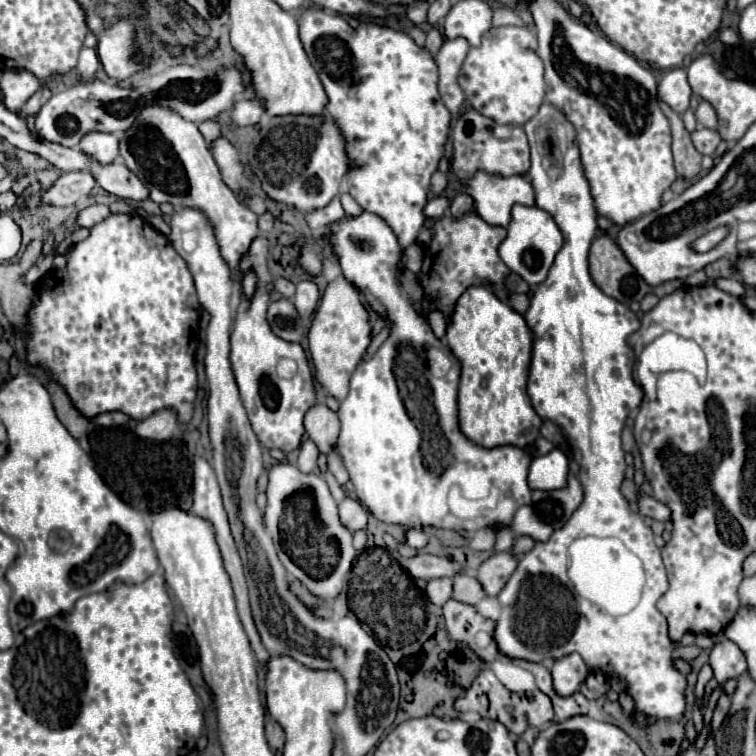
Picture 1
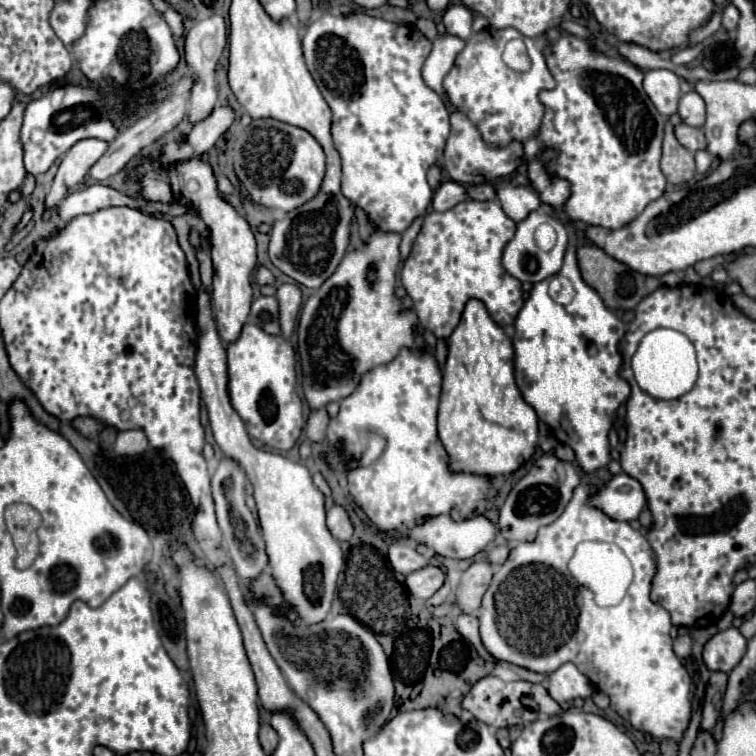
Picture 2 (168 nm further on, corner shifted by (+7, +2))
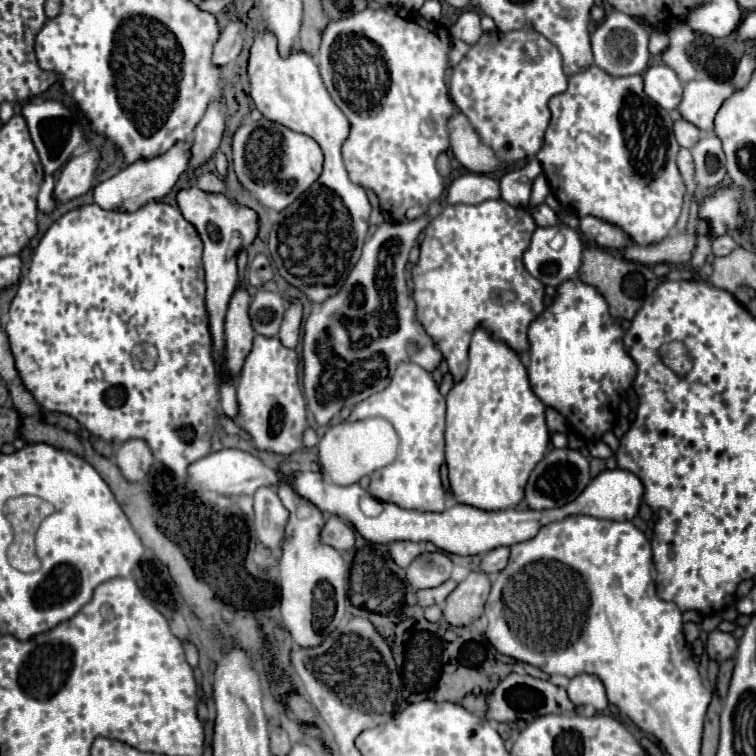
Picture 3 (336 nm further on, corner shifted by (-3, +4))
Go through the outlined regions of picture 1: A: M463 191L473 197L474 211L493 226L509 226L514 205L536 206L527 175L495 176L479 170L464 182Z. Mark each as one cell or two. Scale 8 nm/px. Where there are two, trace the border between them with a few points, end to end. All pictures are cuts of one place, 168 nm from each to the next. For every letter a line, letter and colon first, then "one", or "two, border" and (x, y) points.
A: one

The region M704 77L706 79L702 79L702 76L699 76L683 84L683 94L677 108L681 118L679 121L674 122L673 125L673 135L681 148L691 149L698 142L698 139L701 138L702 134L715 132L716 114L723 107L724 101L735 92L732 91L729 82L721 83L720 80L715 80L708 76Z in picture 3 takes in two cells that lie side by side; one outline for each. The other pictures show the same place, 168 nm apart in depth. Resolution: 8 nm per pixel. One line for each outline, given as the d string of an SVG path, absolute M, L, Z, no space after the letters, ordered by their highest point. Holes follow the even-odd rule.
M704 76L687 81L683 84L683 94L677 110L681 119L693 123L702 134L715 132L715 117L723 107L724 101L730 98L732 91L730 83Z
M680 118L679 121L674 122L673 135L681 148L691 149L701 138L702 132L698 127L693 126L693 123Z

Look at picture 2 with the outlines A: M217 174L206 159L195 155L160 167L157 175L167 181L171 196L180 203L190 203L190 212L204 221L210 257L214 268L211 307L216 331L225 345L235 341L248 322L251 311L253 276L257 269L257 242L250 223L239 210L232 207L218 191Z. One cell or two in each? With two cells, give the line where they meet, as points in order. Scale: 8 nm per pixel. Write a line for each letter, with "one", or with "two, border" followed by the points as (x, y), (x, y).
A: one

